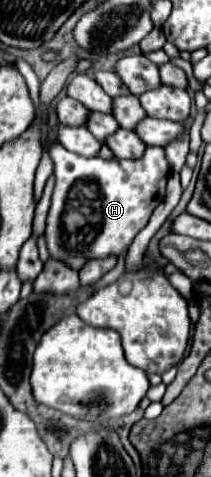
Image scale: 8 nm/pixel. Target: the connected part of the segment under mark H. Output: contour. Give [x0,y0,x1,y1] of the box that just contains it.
[45,142,169,270]

